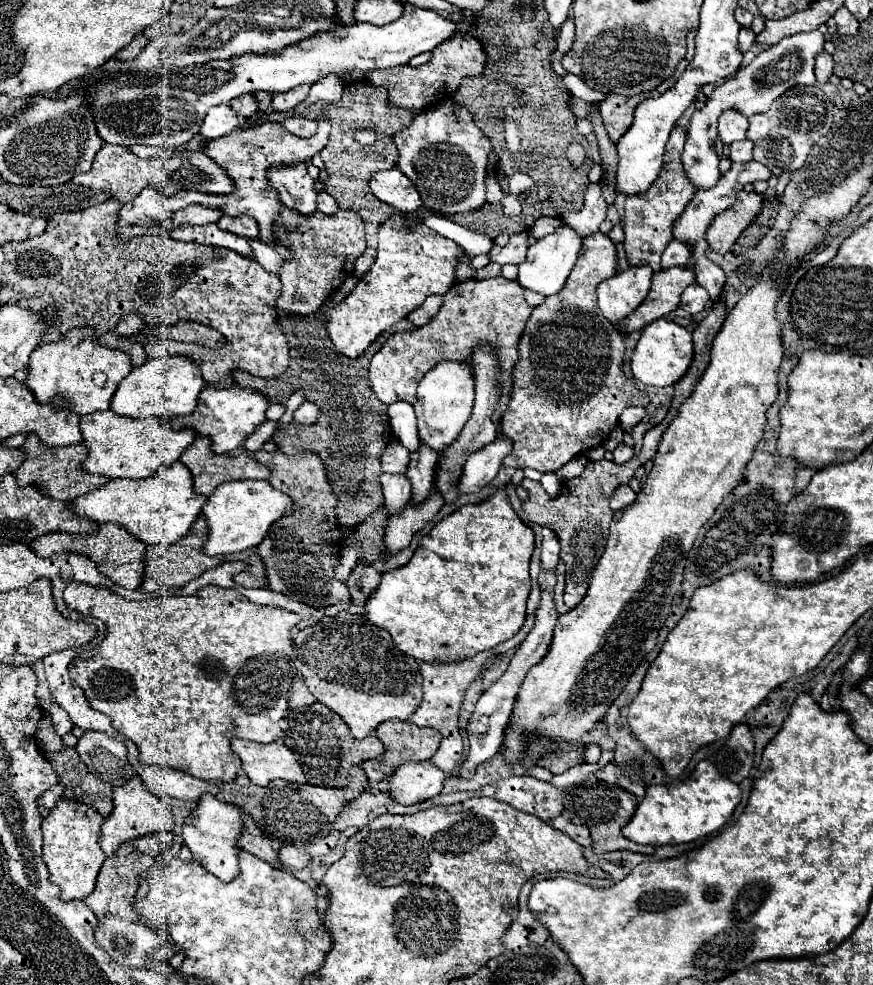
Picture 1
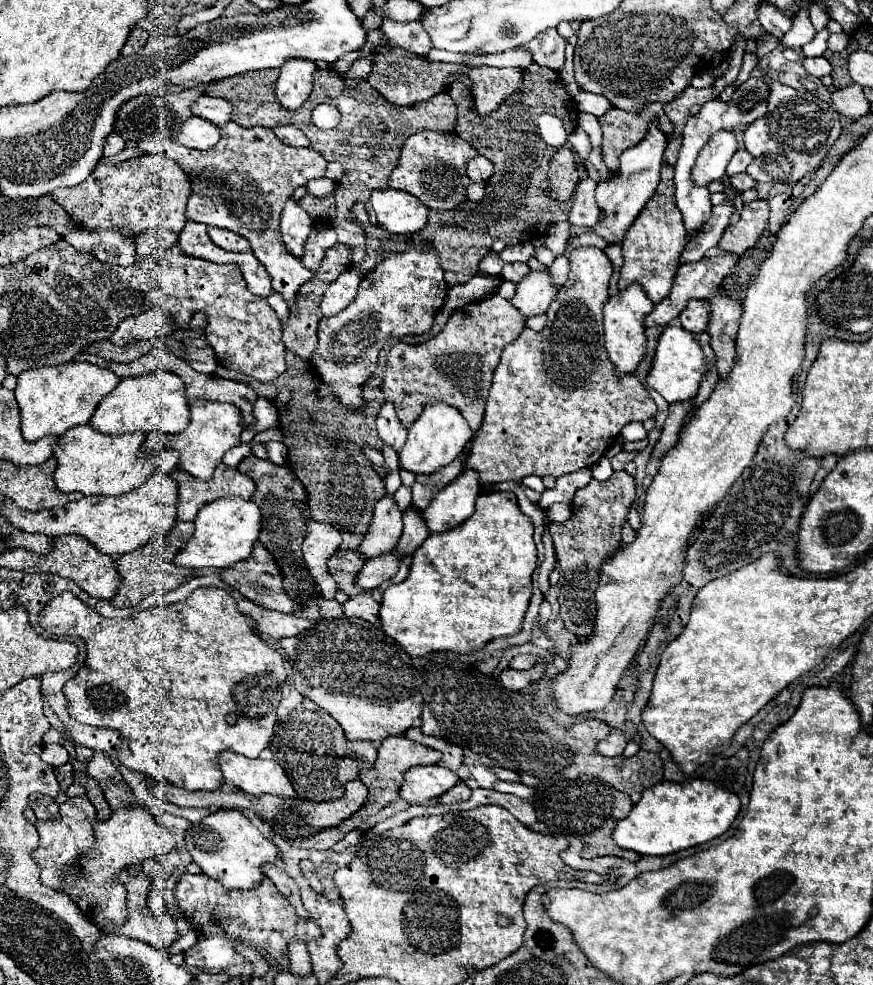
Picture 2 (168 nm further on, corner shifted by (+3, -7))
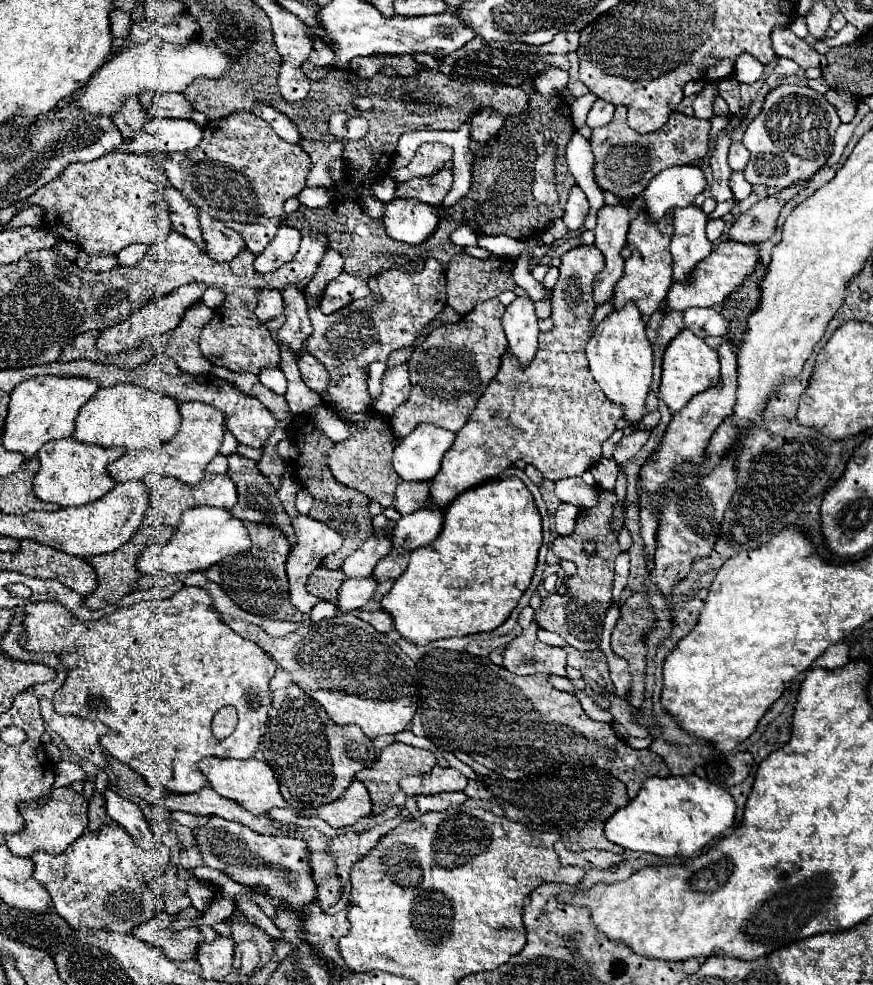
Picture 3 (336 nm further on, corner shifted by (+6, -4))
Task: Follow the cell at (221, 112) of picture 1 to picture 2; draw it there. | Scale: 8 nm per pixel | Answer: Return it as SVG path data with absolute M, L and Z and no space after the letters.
M193 117L185 121L181 125L181 131L171 139L191 149L211 149L221 139L221 131L217 125L209 123L207 119Z

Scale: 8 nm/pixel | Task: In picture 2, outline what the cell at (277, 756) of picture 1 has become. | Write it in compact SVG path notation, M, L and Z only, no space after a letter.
M221 751L219 767L227 783L251 795L271 793L281 797L295 797L293 785L289 777L285 777L285 769L273 759L249 759L235 751Z

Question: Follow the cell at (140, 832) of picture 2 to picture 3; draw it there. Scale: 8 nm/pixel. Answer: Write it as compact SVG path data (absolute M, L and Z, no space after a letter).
M118 824L116 826L102 826L98 832L86 832L80 836L66 852L62 854L48 854L48 852L34 852L30 860L36 866L34 878L42 884L46 884L46 890L50 890L50 896L54 900L56 912L74 928L94 928L94 930L106 930L106 932L120 932L120 934L130 934L136 926L152 920L158 914L158 908L162 904L162 898L154 896L150 886L150 880L156 876L162 876L168 868L168 848L160 846L158 850L140 850L132 842L126 830L122 830Z

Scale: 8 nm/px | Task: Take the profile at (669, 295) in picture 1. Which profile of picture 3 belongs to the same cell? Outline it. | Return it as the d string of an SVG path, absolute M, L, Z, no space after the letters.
M720 242L712 248L710 256L706 256L692 274L692 284L674 284L666 296L666 306L670 310L686 310L690 306L718 306L722 304L730 292L742 286L744 278L756 270L760 260L760 246L758 244L742 244L742 242Z

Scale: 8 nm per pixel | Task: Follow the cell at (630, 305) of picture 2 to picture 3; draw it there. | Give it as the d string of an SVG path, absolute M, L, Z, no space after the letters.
M626 304L622 310L614 310L612 314L608 314L604 318L604 322L596 328L596 332L592 334L590 342L586 344L586 356L588 356L588 364L590 364L590 372L594 376L594 380L600 384L600 388L604 390L604 394L618 406L622 406L624 410L624 420L630 422L630 426L638 426L640 420L648 414L646 410L646 396L650 392L650 382L652 382L652 346L646 338L646 326L640 318L640 310L636 308L636 304Z

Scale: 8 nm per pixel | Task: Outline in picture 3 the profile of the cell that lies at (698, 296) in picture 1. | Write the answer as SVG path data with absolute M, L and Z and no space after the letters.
M688 308L684 312L684 322L686 322L686 328L700 338L724 336L728 332L726 318L714 308Z

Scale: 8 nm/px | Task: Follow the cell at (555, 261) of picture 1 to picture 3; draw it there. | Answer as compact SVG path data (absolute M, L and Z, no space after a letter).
M516 298L506 306L502 328L508 340L508 352L526 366L538 350L538 318L534 314L534 302L528 298Z

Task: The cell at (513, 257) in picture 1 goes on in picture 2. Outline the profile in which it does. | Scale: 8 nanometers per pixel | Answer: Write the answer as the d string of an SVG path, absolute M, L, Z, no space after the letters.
M505 263L503 271L501 271L501 277L511 281L511 283L517 283L521 281L525 275L529 273L529 267L525 263Z

